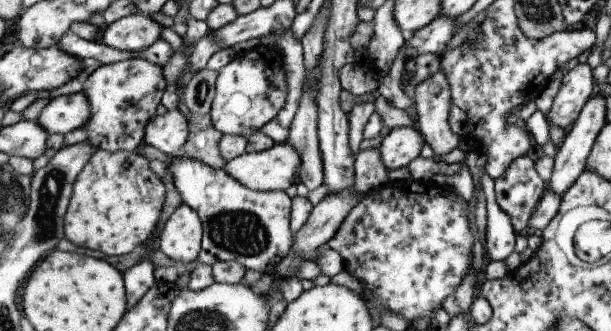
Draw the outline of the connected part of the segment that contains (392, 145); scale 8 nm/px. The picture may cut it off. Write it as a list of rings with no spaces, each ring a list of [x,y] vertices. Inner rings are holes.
[[[412,126],[395,127],[388,130],[377,148],[388,172],[407,166],[413,158],[419,156],[424,143],[422,134]]]

